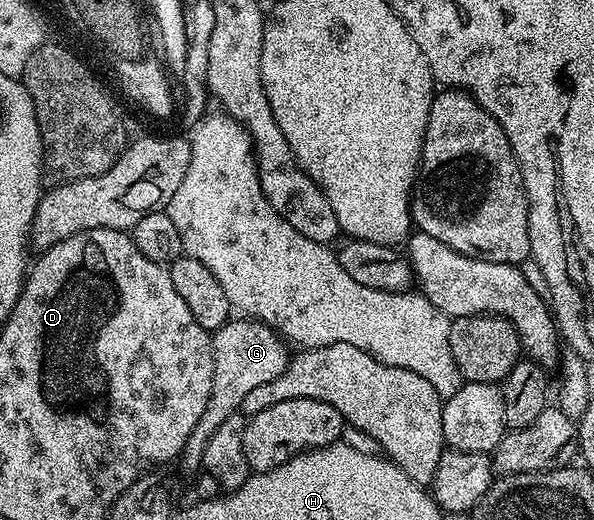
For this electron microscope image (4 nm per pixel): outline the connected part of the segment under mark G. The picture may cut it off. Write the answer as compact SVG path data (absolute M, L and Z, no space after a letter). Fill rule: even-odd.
M229 319L211 334L212 358L214 359L214 379L210 387L210 399L206 399L206 409L198 423L194 423L194 431L190 431L190 439L186 439L184 450L180 452L178 465L189 475L195 474L204 464L206 443L210 443L210 435L218 431L218 426L230 415L241 412L240 404L254 387L262 387L262 383L270 383L286 371L290 360L289 346L285 338L270 325L255 319Z

